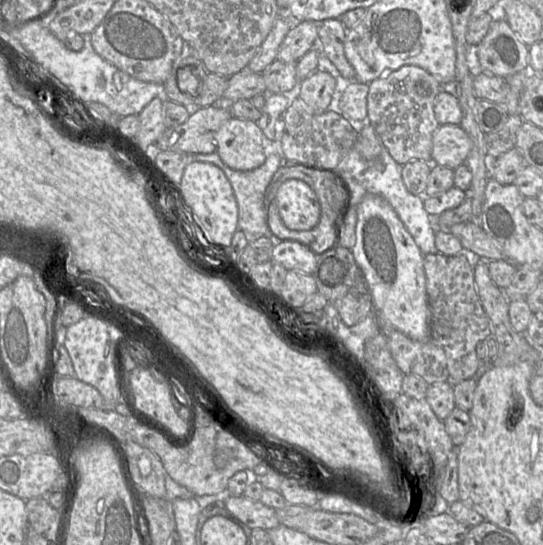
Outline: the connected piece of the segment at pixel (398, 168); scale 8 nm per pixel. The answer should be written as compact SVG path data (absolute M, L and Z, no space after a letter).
M383 145L380 154L371 161L364 159L355 147L342 158L336 170L347 182L351 195L345 223L337 238L337 245L352 250L356 239L357 206L365 195L375 194L390 204L424 255L438 253L435 246L437 228L434 219L424 209L424 196L413 195L405 187L401 176L402 166L392 158Z

